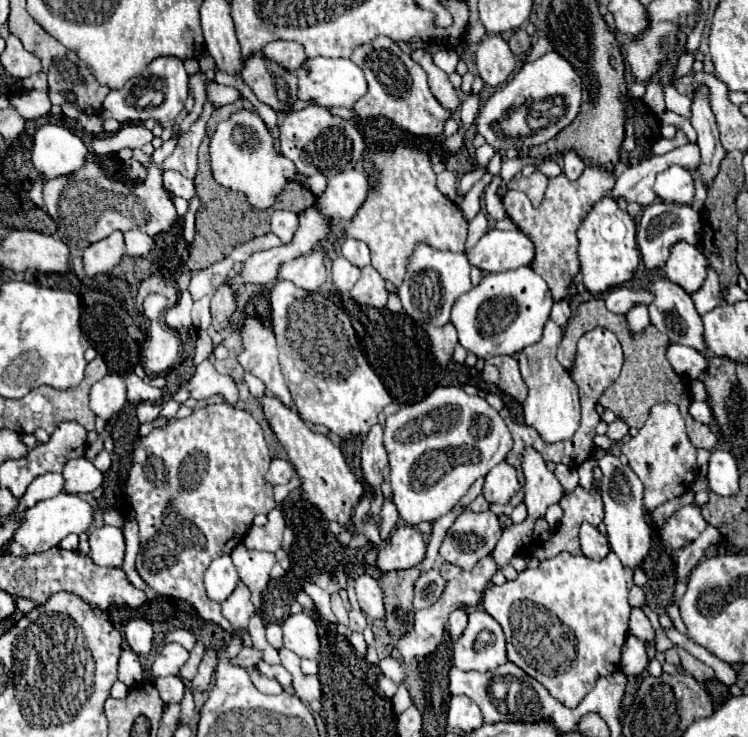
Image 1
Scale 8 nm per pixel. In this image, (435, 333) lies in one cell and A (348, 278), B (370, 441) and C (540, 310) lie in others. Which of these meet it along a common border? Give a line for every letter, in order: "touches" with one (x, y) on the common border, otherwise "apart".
A: apart
B: apart
C: touches (456, 331)

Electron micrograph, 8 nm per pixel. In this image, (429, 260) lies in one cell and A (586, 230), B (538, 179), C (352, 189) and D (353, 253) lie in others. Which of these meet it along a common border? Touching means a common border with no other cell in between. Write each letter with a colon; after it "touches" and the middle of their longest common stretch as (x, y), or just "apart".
A: apart
B: apart
C: apart
D: apart

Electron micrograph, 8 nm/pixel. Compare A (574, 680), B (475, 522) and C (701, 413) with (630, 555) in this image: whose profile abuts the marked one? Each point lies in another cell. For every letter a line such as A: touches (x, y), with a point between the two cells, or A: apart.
A: touches (620, 560)
B: apart
C: apart

